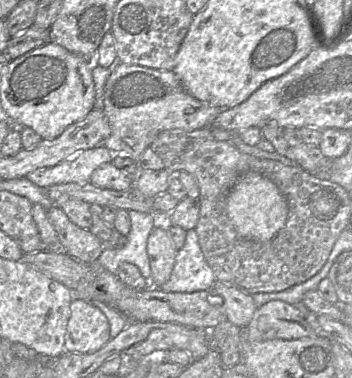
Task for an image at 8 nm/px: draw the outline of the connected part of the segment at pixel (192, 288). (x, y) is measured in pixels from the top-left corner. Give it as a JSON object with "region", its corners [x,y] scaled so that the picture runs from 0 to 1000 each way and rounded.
{"region":[[[551,606],[534,608],[520,653],[500,669],[483,738],[452,765],[526,775],[588,770],[602,765],[611,741],[577,677],[560,614]]]}

